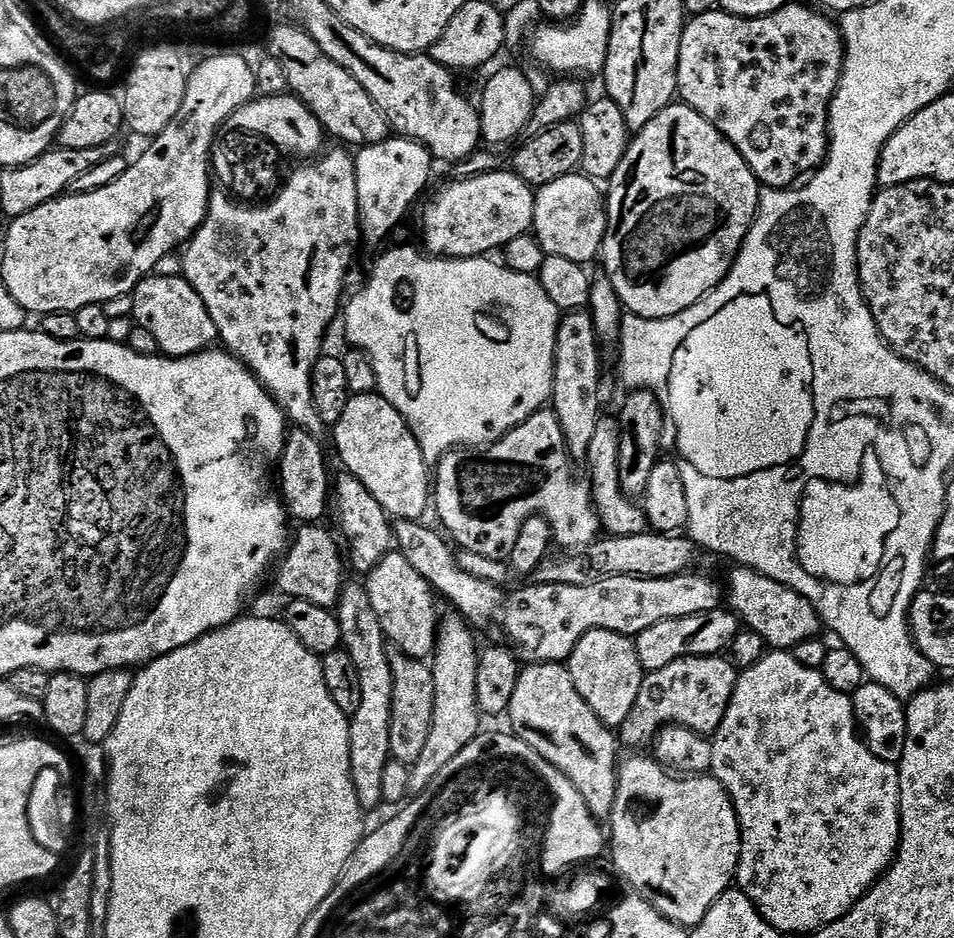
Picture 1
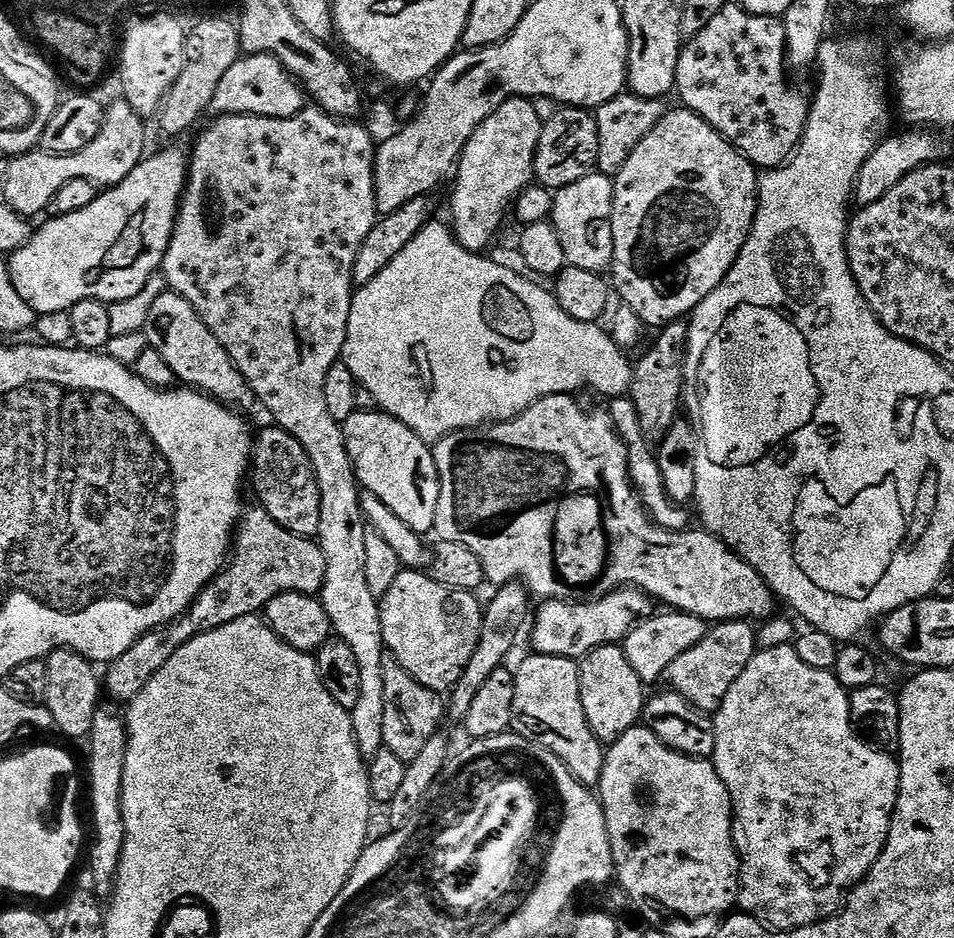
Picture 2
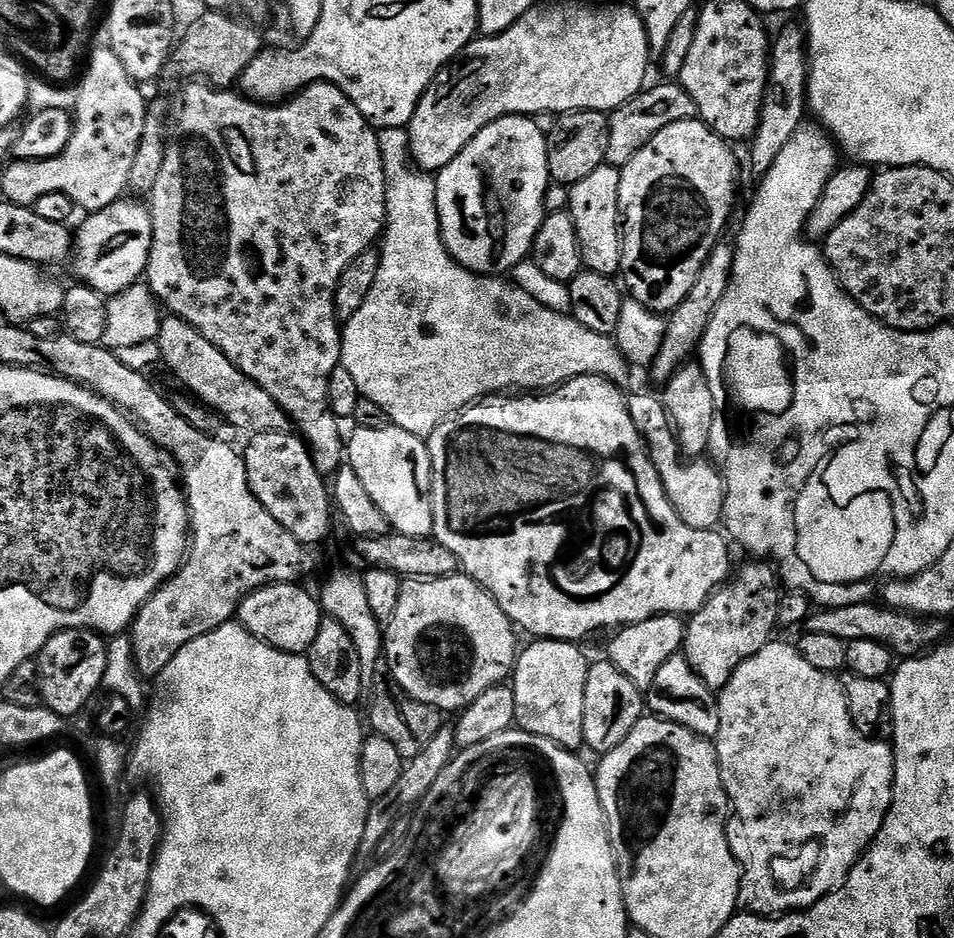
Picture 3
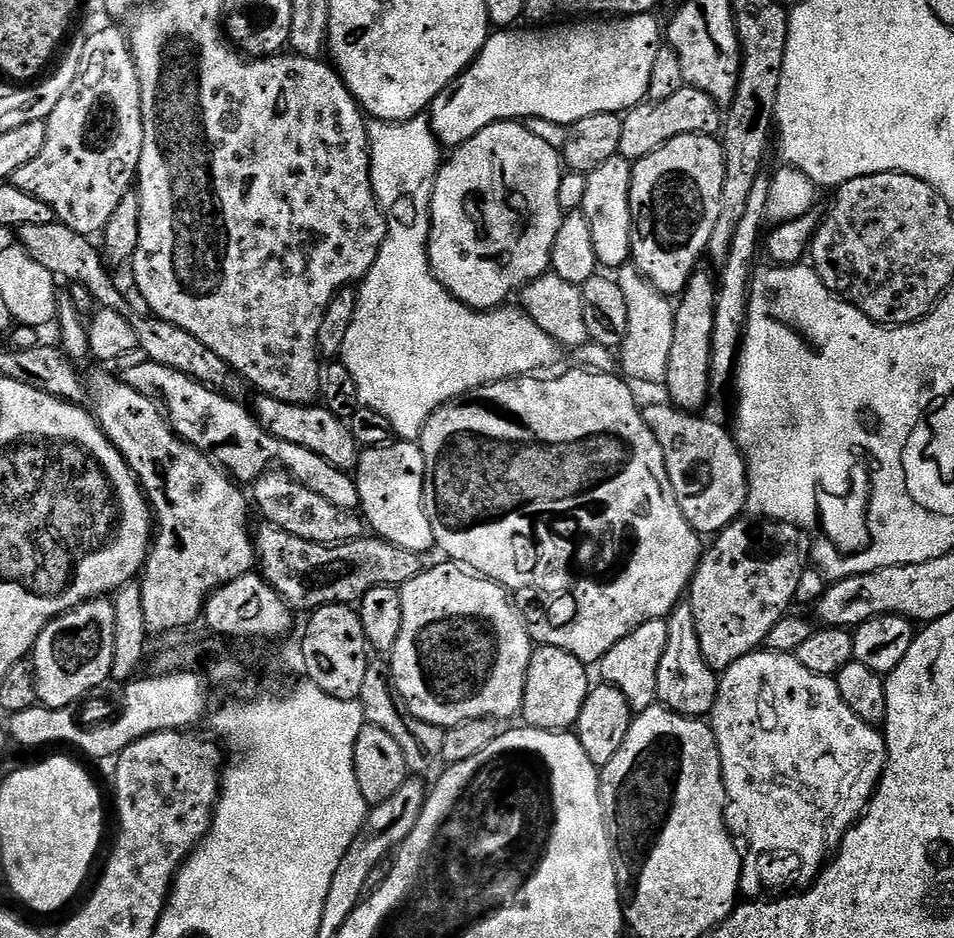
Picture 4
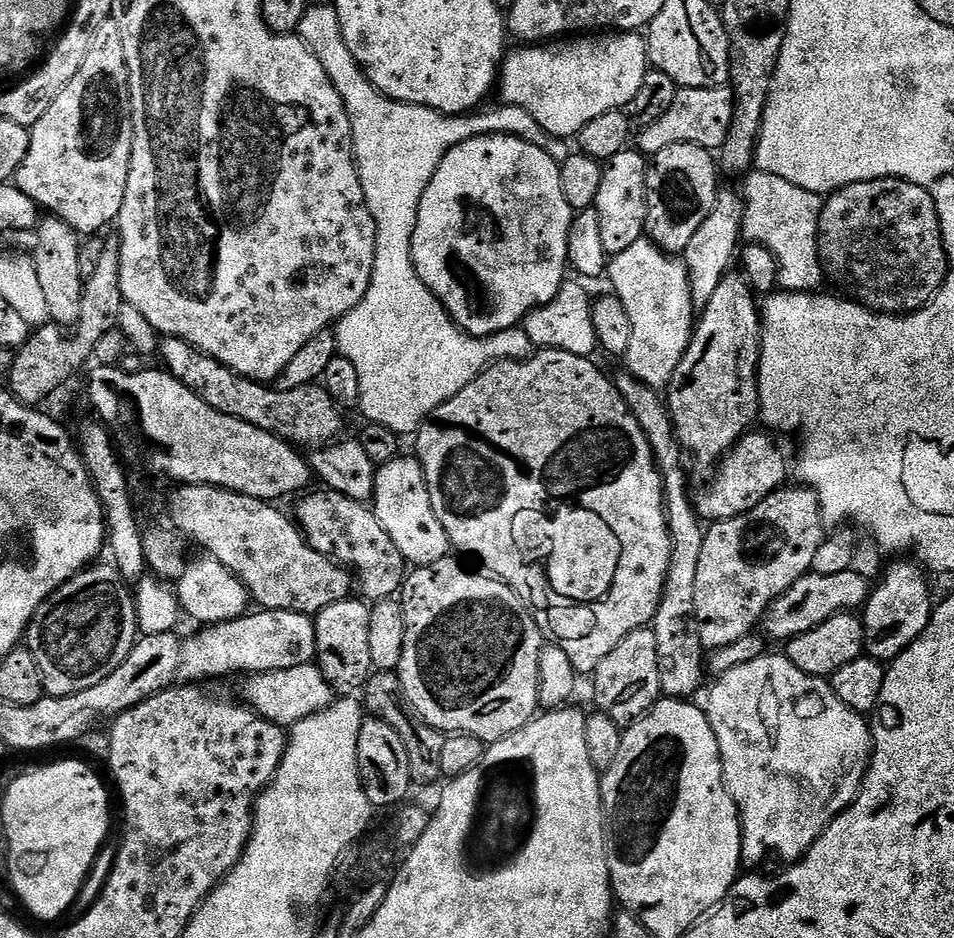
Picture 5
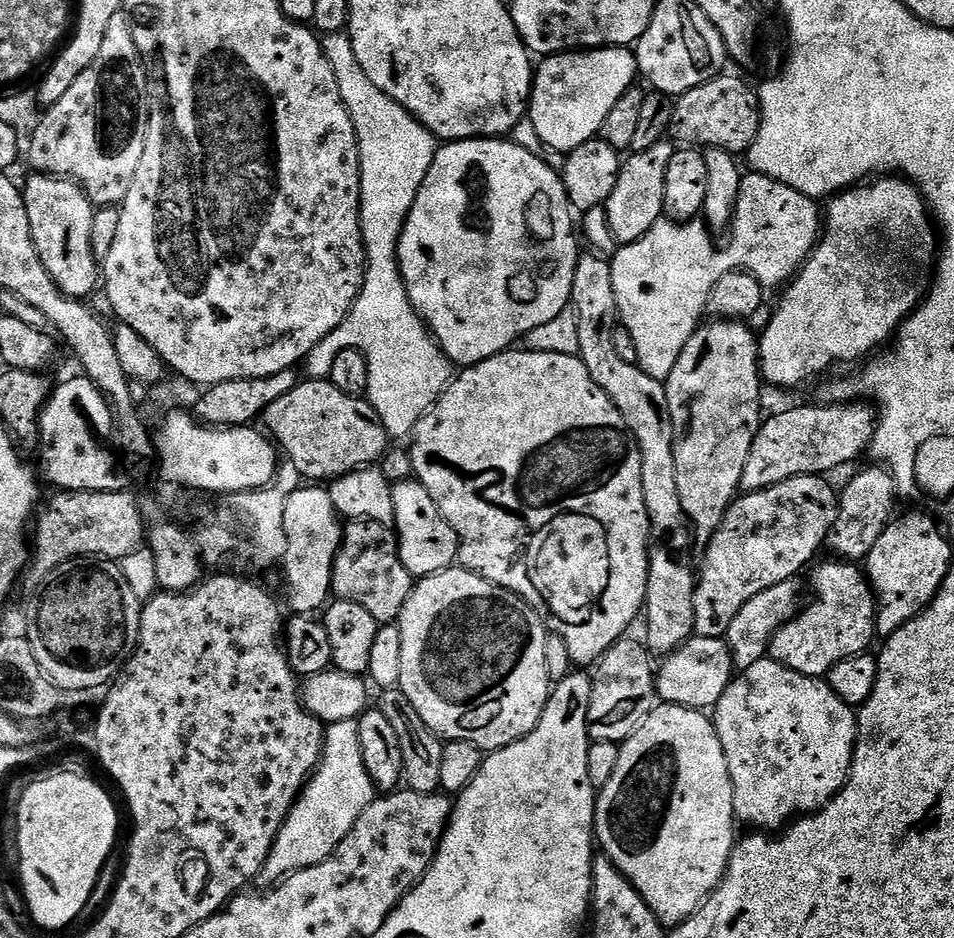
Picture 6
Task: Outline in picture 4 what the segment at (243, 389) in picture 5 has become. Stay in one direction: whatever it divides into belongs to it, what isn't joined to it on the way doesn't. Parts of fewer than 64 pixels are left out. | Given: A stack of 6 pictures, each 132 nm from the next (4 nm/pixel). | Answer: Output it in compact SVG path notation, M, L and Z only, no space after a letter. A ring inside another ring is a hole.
M57 222L48 223L46 226L24 226L17 229L16 238L19 245L27 249L30 256L46 267L46 270L50 270L59 279L66 278L69 283L84 284L93 301L101 309L116 312L128 320L134 328L134 333L137 334L139 348L146 352L151 363L170 366L170 370L178 370L217 392L240 394L236 392L246 388L244 377L239 376L225 360L218 358L218 354L214 354L210 346L198 342L198 338L194 338L190 330L182 330L182 326L174 322L157 320L148 314L139 316L121 290L116 288L101 251L92 246L93 241L89 237L82 236Z

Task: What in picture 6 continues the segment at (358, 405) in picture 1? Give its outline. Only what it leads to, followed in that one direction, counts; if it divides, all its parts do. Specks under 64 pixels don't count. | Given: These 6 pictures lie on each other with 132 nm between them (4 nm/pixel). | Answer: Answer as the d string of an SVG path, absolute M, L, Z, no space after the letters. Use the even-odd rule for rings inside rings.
M413 478L395 485L392 493L396 518L394 531L400 542L400 557L412 577L433 576L436 572L453 567L460 555L460 539L450 522L442 518L434 498L430 498L430 490L426 490L426 486L422 486L419 480Z

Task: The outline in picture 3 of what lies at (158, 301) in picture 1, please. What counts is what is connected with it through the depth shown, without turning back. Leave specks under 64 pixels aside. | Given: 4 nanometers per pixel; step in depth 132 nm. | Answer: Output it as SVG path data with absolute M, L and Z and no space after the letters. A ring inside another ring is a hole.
M165 315L160 320L160 332L155 338L160 348L160 359L163 366L172 371L172 376L205 408L217 412L226 422L230 422L236 428L237 433L251 438L258 434L278 434L279 432L293 431L294 425L286 413L280 409L222 350L218 350L198 330L194 330L181 316Z

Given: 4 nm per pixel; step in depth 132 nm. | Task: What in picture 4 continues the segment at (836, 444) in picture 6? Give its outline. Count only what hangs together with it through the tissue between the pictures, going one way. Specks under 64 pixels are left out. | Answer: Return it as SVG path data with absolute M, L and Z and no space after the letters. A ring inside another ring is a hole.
M673 403L664 406L650 406L643 409L646 426L656 435L656 440L664 450L664 461L670 478L670 486L674 490L674 498L678 498L678 510L690 522L695 532L701 534L720 533L723 528L729 528L735 520L745 515L744 507L749 507L748 498L748 464L744 461L740 447L736 445L736 437L720 424L712 420L703 420L703 415L684 412Z

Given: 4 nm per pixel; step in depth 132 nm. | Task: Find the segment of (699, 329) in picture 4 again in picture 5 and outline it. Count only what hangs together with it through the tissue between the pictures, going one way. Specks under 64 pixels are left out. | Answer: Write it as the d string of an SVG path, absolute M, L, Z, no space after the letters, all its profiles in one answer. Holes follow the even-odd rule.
M724 191L717 195L714 210L710 210L706 222L698 226L694 238L690 238L690 246L686 246L686 250L682 253L683 262L688 267L692 303L700 310L710 302L714 290L718 290L718 282L722 282L722 278L728 275L735 265L732 263L735 260L737 263L738 253L742 248L745 201L737 193L736 196L732 192Z

